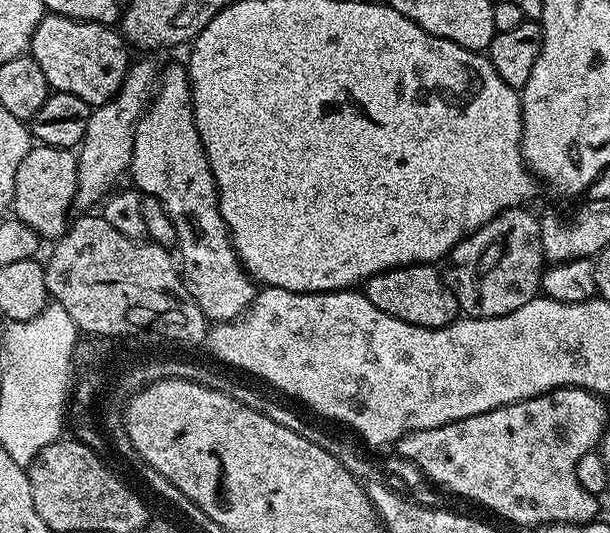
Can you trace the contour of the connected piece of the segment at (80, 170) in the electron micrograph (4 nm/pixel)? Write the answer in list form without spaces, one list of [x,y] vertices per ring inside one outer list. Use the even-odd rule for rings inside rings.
[[[140,56],[128,68],[128,75],[120,91],[111,102],[103,102],[95,107],[90,116],[90,124],[86,124],[86,136],[78,147],[76,159],[76,200],[75,209],[88,212],[99,207],[110,191],[117,185],[120,177],[125,177],[126,171],[132,164],[132,149],[136,135],[136,123],[140,121],[141,114],[152,101],[158,81],[158,66],[151,62],[151,57]]]

